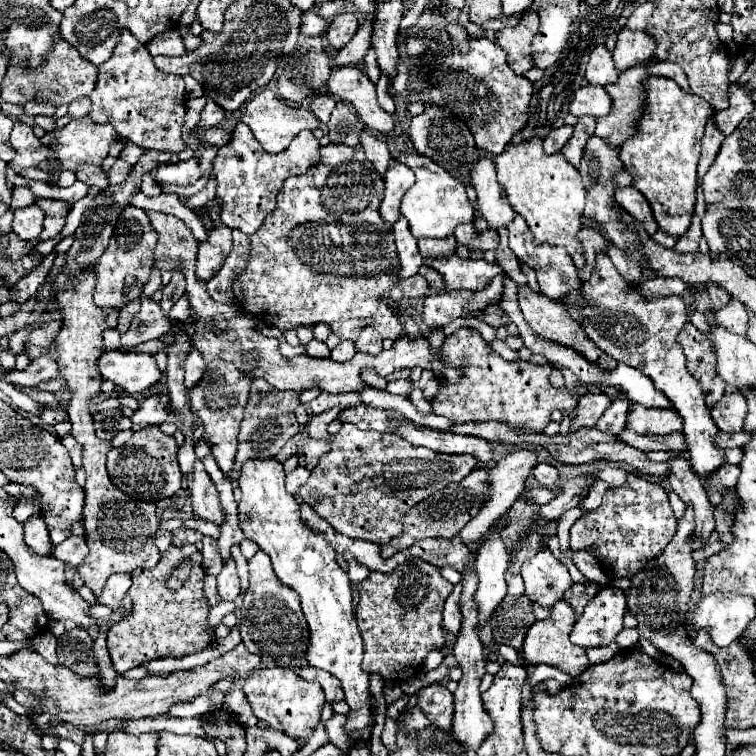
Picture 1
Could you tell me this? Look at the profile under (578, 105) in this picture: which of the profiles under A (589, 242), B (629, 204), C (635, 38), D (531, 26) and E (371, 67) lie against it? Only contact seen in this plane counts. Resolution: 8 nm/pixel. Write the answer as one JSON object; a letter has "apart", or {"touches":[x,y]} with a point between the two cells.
{"A":"apart","B":"apart","C":"apart","D":"apart","E":"apart"}

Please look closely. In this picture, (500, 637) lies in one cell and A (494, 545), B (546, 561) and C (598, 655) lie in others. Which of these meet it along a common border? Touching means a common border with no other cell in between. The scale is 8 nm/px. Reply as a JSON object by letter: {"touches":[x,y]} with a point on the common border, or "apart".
{"A":{"touches":[496,608]},"B":{"touches":[529,597]},"C":"apart"}

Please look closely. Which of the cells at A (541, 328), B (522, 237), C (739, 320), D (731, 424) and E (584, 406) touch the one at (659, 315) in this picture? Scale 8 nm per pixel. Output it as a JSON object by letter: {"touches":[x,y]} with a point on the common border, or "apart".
{"A":{"touches":[586,332]},"B":{"touches":[571,290]},"C":"apart","D":{"touches":[713,421]},"E":"apart"}

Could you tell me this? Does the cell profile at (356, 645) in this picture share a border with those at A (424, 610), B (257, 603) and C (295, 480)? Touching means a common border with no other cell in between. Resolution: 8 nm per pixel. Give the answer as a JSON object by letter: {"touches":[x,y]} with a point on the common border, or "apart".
{"A":{"touches":[363,646]},"B":{"touches":[296,593]},"C":{"touches":[285,486]}}

